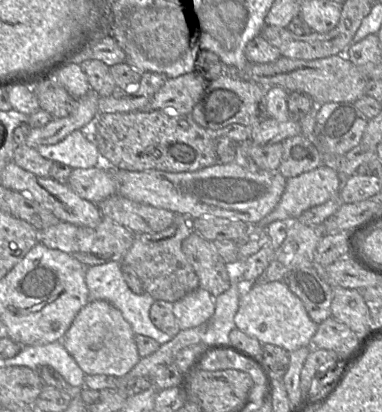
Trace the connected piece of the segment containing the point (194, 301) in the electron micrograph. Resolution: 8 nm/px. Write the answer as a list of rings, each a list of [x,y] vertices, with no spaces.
[[[201,287],[173,303],[173,313],[181,330],[206,324],[214,312],[214,297]]]

